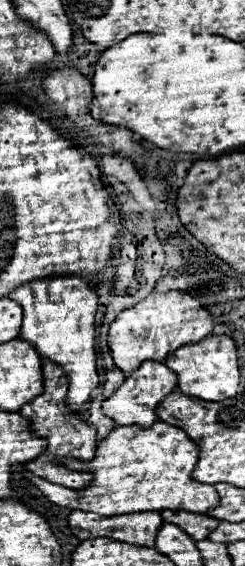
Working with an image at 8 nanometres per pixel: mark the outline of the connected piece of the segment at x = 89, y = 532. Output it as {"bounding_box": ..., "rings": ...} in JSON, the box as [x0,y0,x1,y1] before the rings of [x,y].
{"bounding_box":[70,511,162,547],"rings":[[[72,511],[70,529],[78,539],[96,539],[96,537],[110,537],[116,541],[126,541],[134,545],[154,547],[156,535],[162,527],[162,517],[158,511],[144,511],[144,513],[128,513],[116,517],[104,517],[86,511]]]}

